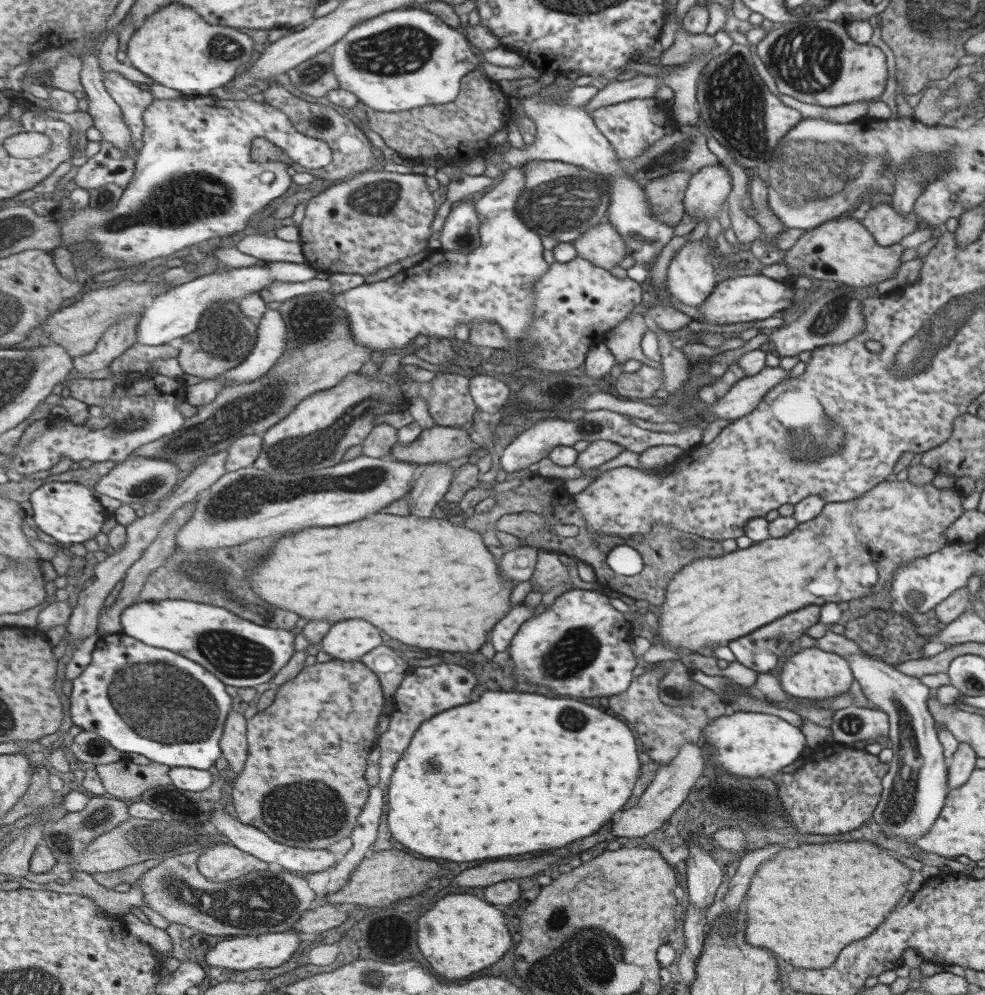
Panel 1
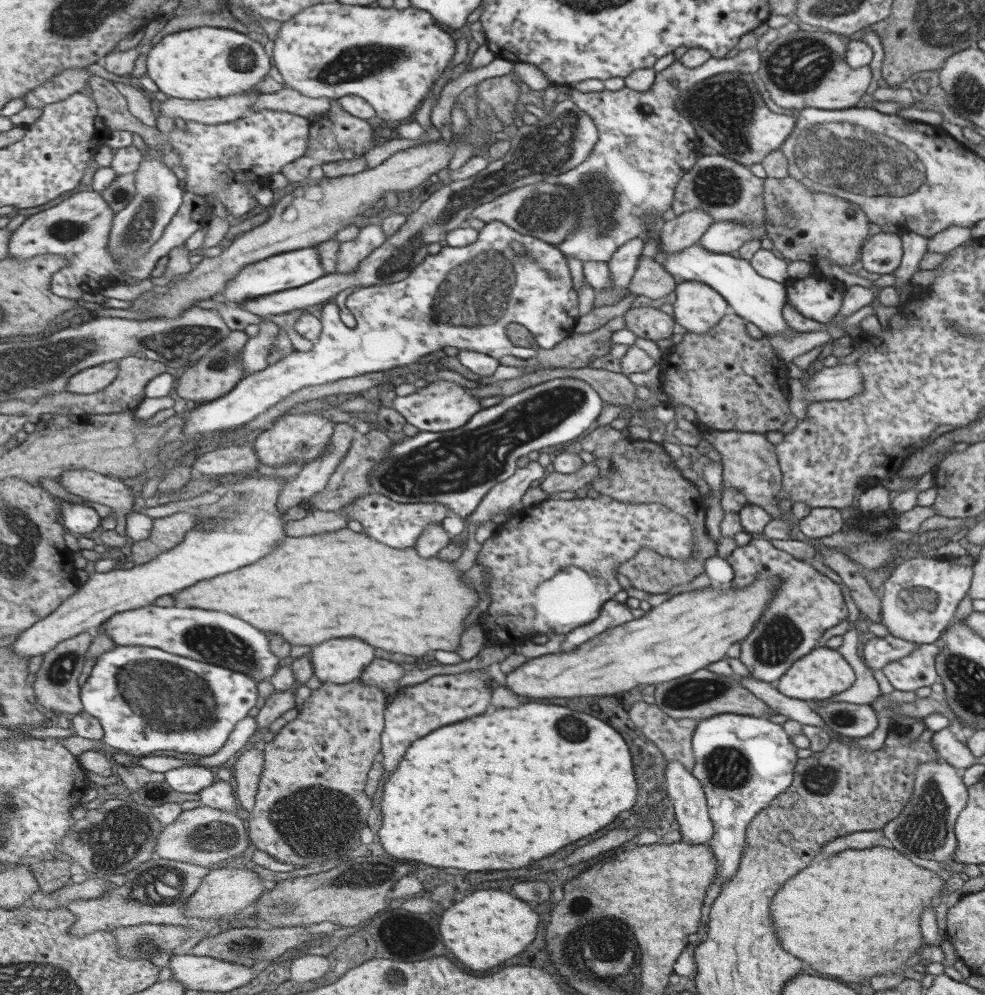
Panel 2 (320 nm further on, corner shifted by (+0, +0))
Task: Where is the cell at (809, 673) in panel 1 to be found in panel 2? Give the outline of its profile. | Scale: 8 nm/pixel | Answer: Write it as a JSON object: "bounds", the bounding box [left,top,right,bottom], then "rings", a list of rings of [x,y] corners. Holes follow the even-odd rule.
{"bounds":[775,647,853,701],"rings":[[[823,647],[815,648],[811,651],[811,656],[805,656],[803,660],[799,660],[799,664],[795,664],[795,668],[791,668],[791,672],[787,672],[787,676],[783,676],[783,680],[779,680],[775,688],[779,688],[779,692],[783,692],[789,698],[817,701],[843,692],[852,683],[853,672],[849,664],[839,656],[835,649]]]}

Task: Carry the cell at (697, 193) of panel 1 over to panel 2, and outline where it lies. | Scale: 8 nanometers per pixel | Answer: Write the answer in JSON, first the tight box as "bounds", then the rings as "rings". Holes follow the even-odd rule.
{"bounds":[658,210,712,254],"rings":[[[699,210],[688,211],[666,220],[658,231],[659,249],[664,254],[679,253],[683,249],[698,243],[712,223],[707,213]]]}

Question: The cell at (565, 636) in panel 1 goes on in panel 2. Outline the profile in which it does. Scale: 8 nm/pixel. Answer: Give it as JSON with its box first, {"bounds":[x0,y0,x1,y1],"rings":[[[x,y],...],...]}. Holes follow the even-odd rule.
{"bounds":[561,598,633,652],"rings":[[[612,598],[604,601],[595,620],[569,631],[567,638],[561,644],[561,652],[573,650],[577,644],[583,644],[589,639],[597,638],[603,631],[618,627],[623,622],[629,623],[630,620],[633,620],[633,616],[629,612],[631,612],[629,607],[623,606],[623,603],[613,602]]]}

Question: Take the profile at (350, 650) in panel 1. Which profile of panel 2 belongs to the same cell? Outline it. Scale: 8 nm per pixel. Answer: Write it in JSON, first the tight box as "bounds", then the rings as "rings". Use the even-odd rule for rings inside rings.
{"bounds":[310,638,377,684],"rings":[[[359,638],[327,640],[310,652],[318,680],[333,684],[349,684],[360,679],[375,660],[377,648]]]}

